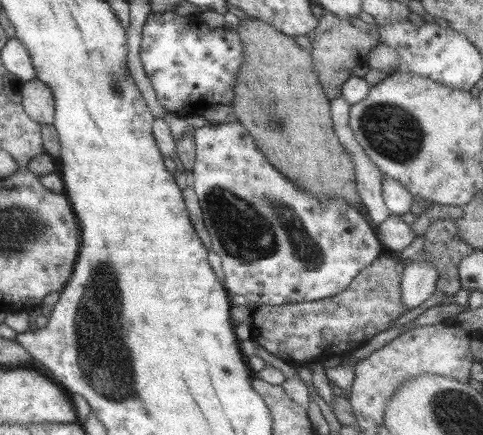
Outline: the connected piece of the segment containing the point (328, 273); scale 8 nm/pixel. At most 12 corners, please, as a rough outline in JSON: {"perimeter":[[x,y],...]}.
{"perimeter":[[238,121],[192,186],[234,300],[343,292],[379,257],[341,197],[299,191]]}

